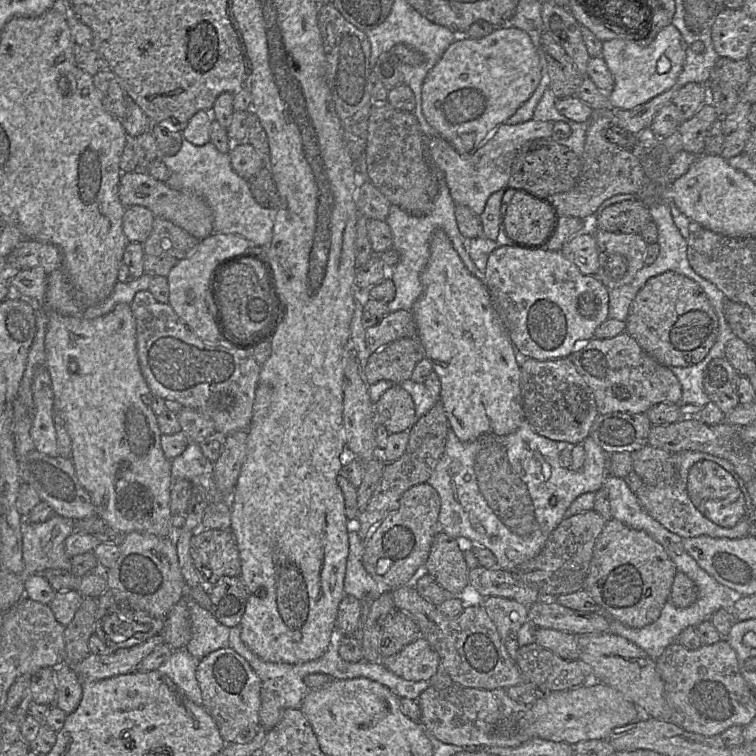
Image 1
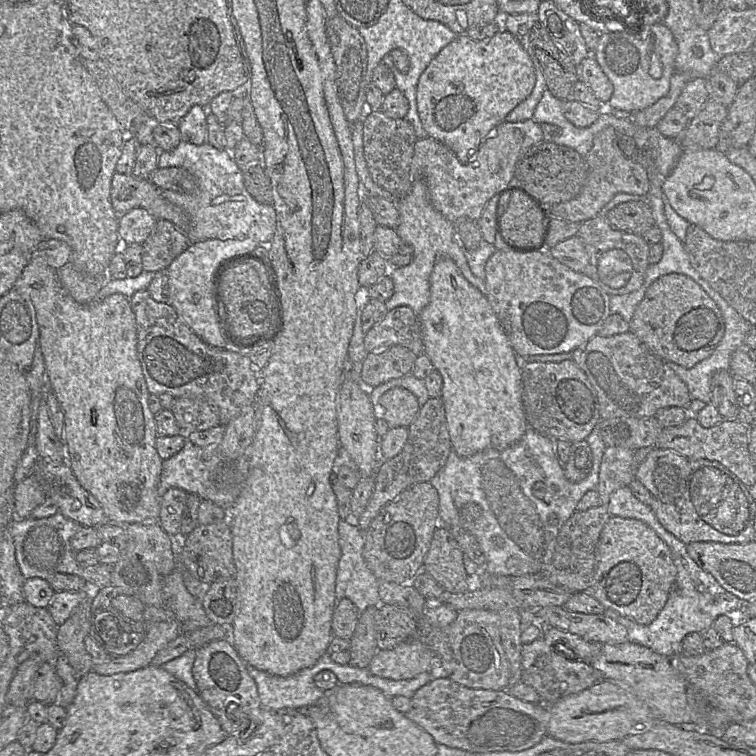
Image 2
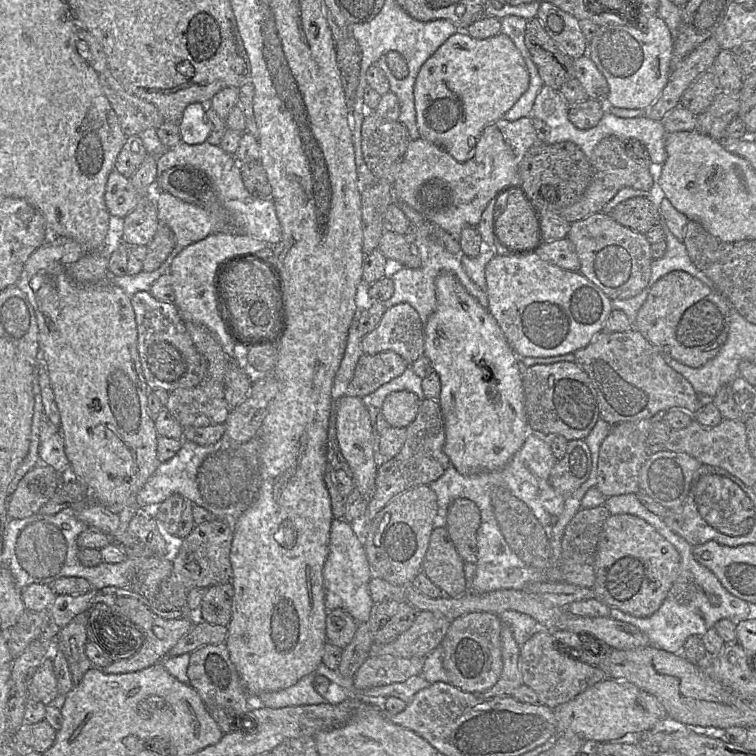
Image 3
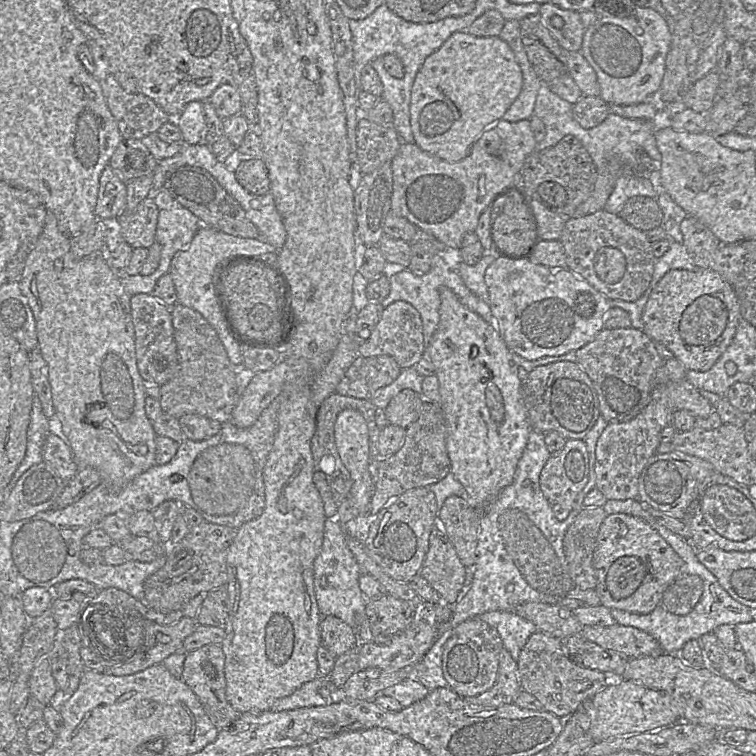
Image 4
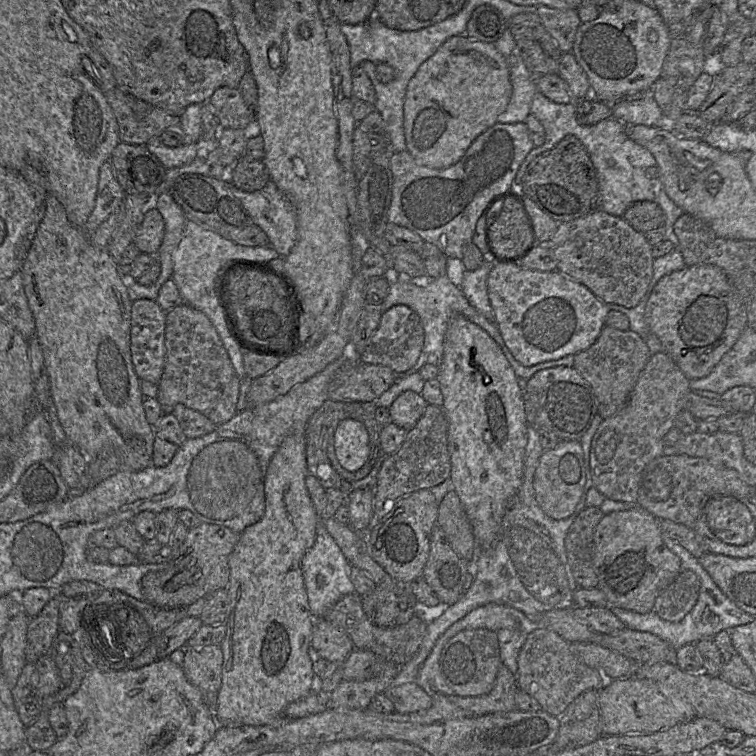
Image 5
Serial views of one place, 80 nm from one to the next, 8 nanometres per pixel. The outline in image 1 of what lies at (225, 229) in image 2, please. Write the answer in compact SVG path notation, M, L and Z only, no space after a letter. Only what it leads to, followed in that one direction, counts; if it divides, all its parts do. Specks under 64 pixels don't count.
M183 138L175 155L160 154L159 158L170 171L170 176L165 182L168 187L193 193L210 207L214 233L236 234L256 246L268 246L272 239L277 209L264 207L254 199L248 181L232 169L228 154L219 152L210 142L196 146Z

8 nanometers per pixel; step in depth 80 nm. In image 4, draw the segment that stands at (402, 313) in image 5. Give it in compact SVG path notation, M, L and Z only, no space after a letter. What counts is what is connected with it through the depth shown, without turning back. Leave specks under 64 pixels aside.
M406 301L392 302L384 308L379 322L367 340L358 345L358 355L362 357L388 355L401 369L415 366L424 355L423 325L419 312Z

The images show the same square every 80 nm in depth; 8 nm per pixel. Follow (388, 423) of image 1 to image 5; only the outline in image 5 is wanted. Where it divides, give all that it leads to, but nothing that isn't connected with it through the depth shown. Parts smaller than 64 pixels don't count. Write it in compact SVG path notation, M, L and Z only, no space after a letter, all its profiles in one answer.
M403 391L388 408L391 421L405 430L410 430L423 415L427 405L420 393Z

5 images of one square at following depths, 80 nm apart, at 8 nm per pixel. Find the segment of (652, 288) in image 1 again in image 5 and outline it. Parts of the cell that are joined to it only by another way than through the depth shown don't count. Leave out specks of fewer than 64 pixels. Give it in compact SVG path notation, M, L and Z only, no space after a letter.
M699 264L664 275L653 287L644 312L650 333L656 335L688 380L707 376L747 327L745 306L726 274L717 266Z

